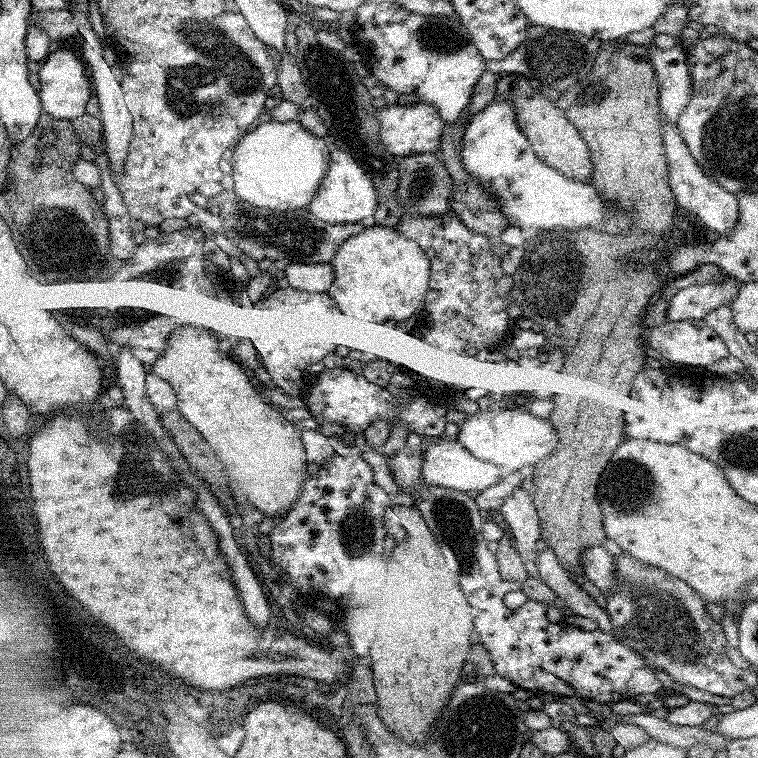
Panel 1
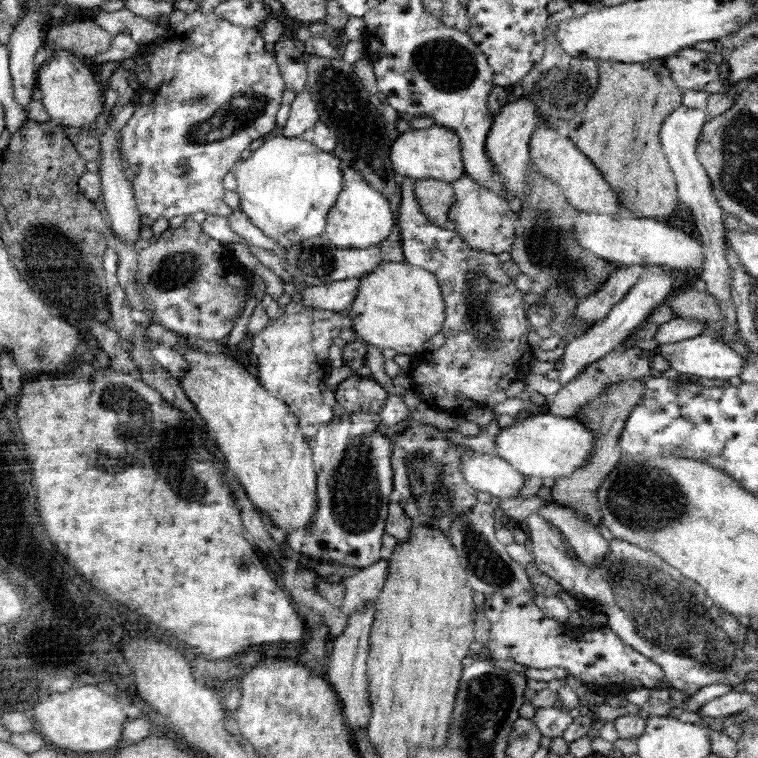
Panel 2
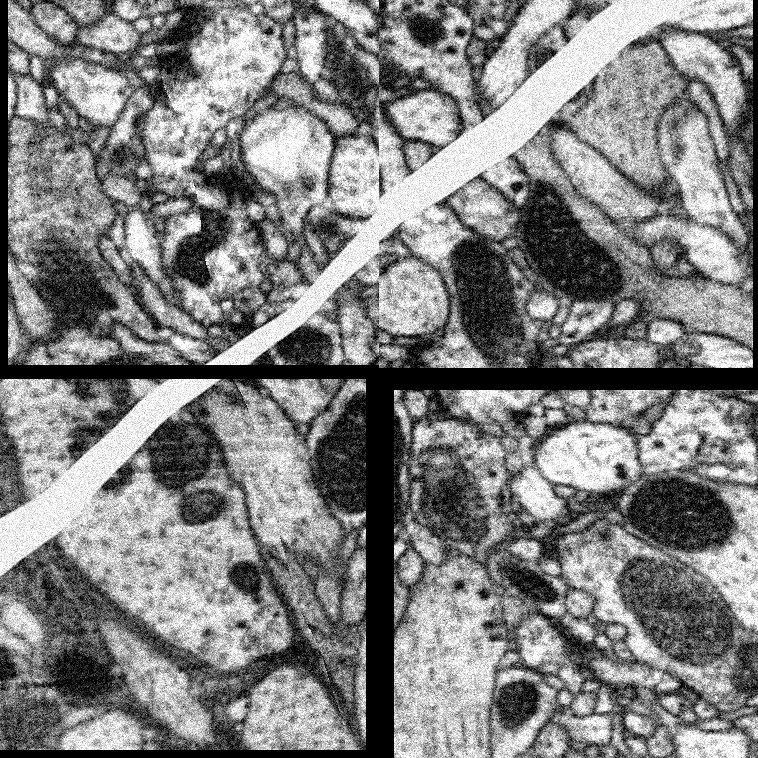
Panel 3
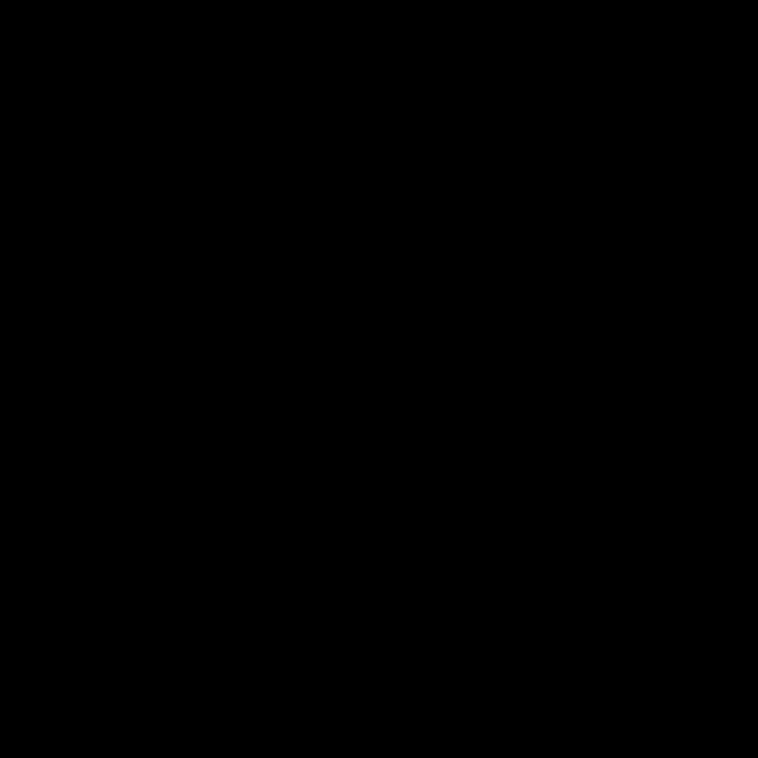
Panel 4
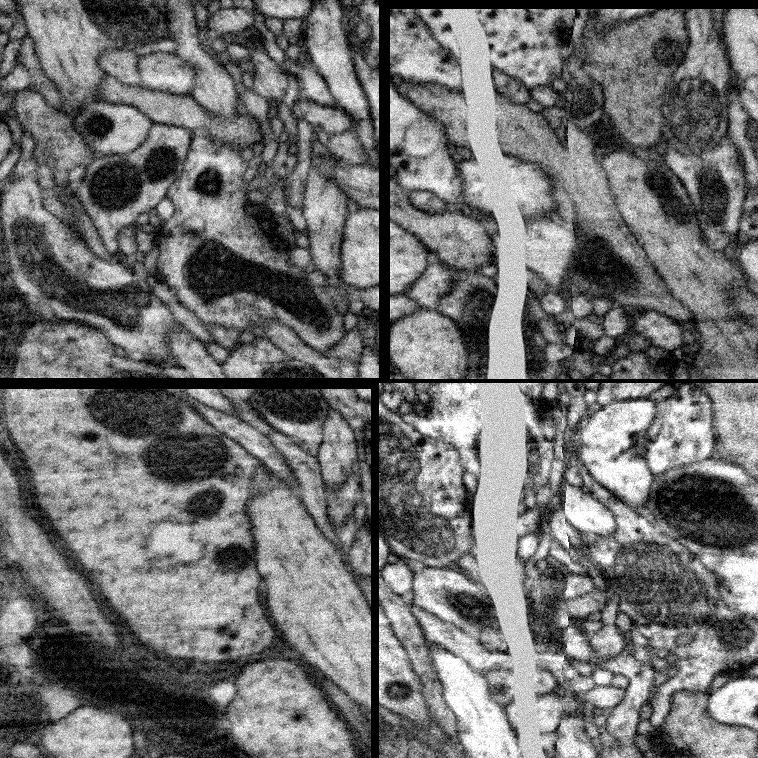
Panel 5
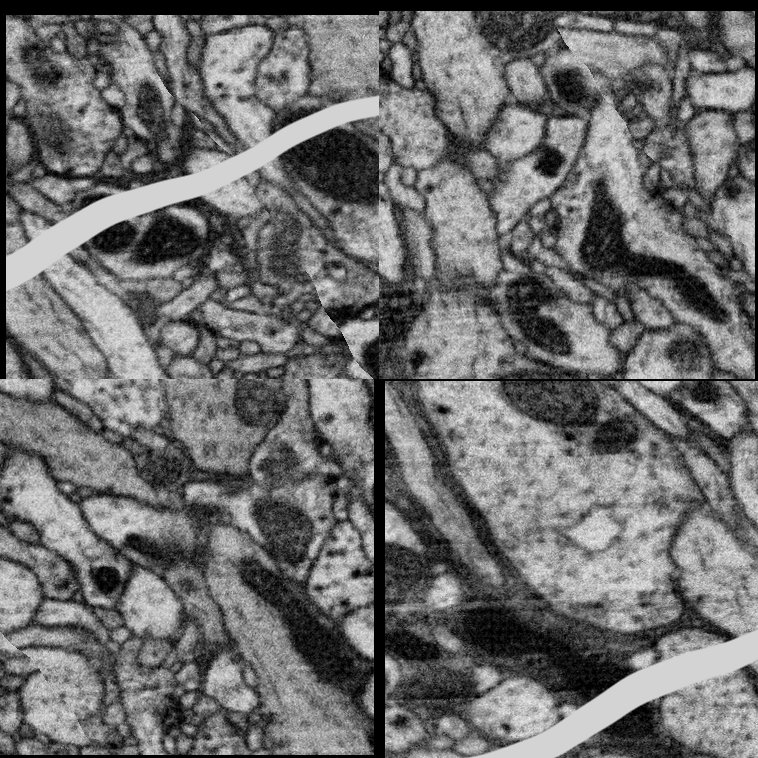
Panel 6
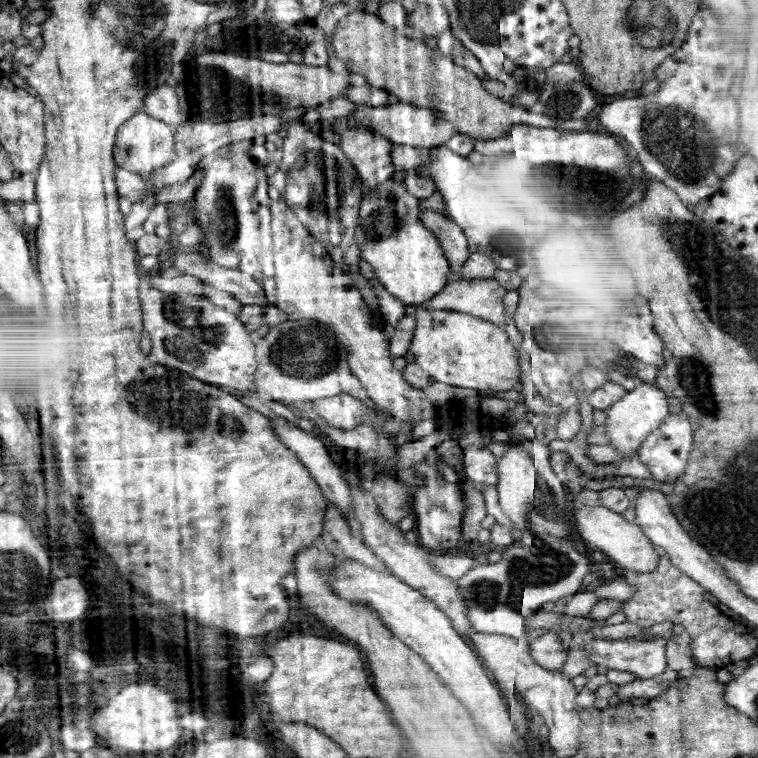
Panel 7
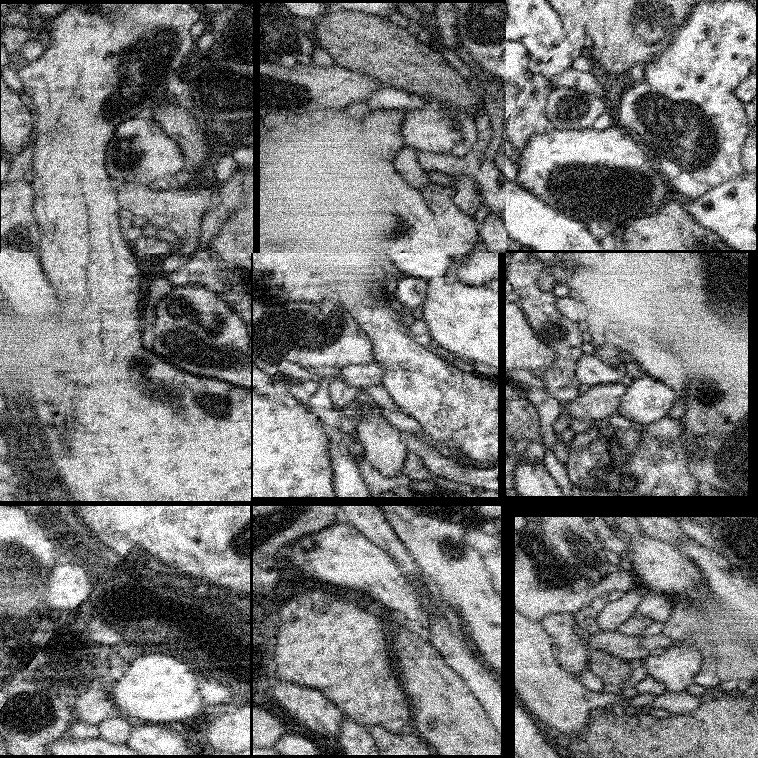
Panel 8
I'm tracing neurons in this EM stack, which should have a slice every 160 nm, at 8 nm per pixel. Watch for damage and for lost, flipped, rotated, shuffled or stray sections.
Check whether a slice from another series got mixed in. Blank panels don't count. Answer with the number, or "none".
none

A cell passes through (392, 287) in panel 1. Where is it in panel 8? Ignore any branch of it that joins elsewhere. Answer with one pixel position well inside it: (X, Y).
(473, 320)

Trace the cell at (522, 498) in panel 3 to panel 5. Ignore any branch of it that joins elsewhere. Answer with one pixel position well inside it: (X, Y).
(585, 512)

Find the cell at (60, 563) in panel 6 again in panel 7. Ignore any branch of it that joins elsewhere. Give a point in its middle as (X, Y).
(454, 241)

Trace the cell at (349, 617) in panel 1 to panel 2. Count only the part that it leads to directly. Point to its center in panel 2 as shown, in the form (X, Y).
(359, 589)

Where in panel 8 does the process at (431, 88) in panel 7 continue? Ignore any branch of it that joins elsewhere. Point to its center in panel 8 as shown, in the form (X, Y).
(370, 44)

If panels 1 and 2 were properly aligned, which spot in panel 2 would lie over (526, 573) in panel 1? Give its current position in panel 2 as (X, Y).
(535, 574)

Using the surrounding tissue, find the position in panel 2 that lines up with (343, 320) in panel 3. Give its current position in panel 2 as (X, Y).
(333, 340)

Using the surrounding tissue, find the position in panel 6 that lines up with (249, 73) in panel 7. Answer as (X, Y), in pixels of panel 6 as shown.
(611, 46)

